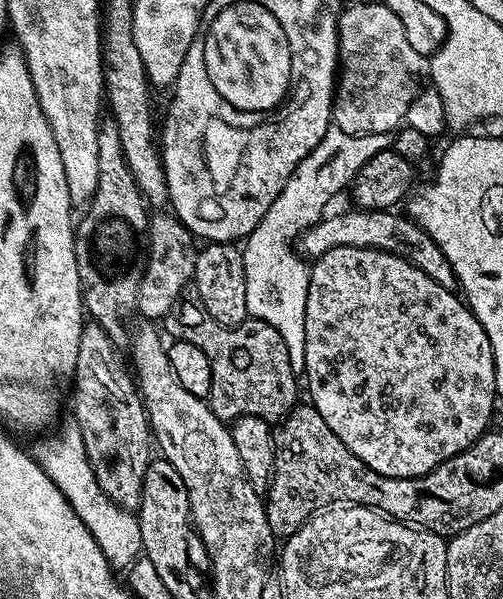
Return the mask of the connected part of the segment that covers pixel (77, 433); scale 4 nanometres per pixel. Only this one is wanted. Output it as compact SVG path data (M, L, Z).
M75 423L69 424L66 432L44 440L36 451L34 450L34 458L46 475L58 485L62 495L70 501L71 508L78 513L79 519L90 529L109 566L116 571L132 568L141 558L144 549L140 520L133 512L123 510L110 501L108 495L98 485L85 451L81 427Z

